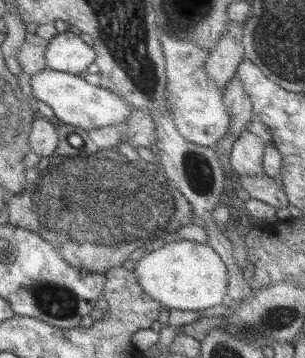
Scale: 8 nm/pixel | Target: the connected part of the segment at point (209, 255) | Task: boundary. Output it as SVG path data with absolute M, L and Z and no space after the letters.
M188 240L170 242L170 244L161 243L158 250L150 252L150 254L146 252L145 256L136 261L132 271L137 276L144 292L169 310L174 308L174 310L192 310L192 312L196 312L196 310L206 310L206 308L212 308L225 302L229 279L227 266L207 244L197 244Z

